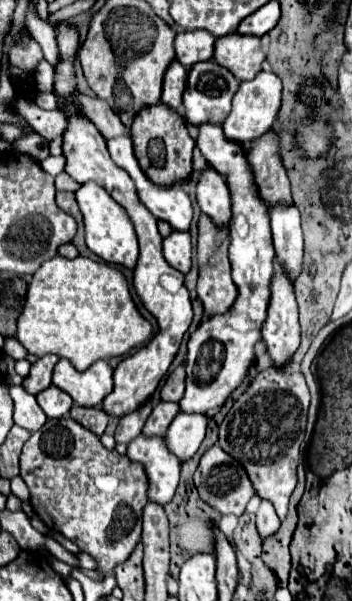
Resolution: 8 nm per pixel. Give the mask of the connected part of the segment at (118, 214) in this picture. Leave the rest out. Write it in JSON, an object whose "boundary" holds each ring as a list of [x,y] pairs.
{"boundary":[[[93,181],[83,183],[75,191],[75,197],[77,197],[79,209],[83,213],[87,247],[95,255],[105,259],[107,263],[117,263],[117,265],[125,265],[125,267],[133,269],[137,263],[139,247],[137,247],[137,235],[135,235],[135,229],[133,229],[133,223],[131,223],[127,211],[119,203],[115,203],[113,197]]]}

